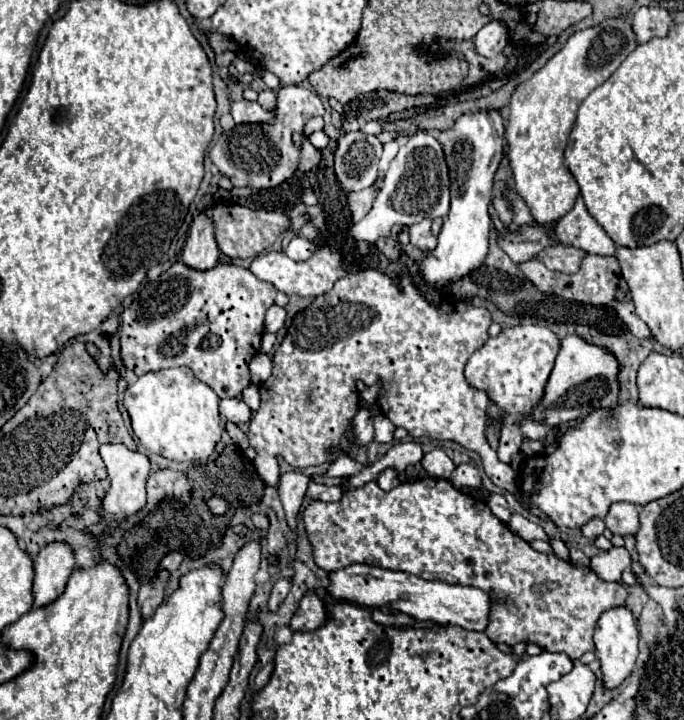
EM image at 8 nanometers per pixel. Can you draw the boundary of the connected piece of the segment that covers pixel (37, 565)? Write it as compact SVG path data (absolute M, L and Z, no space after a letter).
M52 543L46 545L34 561L34 605L48 605L48 601L56 601L64 591L64 581L68 581L72 569L76 565L74 553L68 543Z

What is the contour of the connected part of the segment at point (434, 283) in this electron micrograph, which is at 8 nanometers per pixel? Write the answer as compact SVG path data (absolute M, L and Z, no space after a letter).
M498 111L468 113L456 119L454 127L438 133L438 141L444 147L446 161L450 167L450 211L444 219L442 231L438 235L438 245L422 261L418 261L418 273L428 287L434 287L440 295L444 287L466 277L470 271L478 269L488 253L490 235L490 215L488 203L492 201L494 173L504 155L504 123Z

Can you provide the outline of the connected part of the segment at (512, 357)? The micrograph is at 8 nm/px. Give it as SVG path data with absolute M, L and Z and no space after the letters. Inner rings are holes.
M522 325L510 327L502 331L498 337L490 337L466 363L464 375L470 385L488 393L488 397L506 411L506 419L502 423L498 459L502 463L510 463L516 453L520 453L520 443L524 439L546 439L546 433L552 429L548 425L534 423L530 419L532 407L542 399L544 385L552 371L554 359L560 351L558 337L540 325Z

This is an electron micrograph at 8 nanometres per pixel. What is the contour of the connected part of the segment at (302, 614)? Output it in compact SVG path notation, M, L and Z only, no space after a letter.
M314 591L306 593L298 613L292 617L292 631L314 631L324 623L324 603L318 599Z

